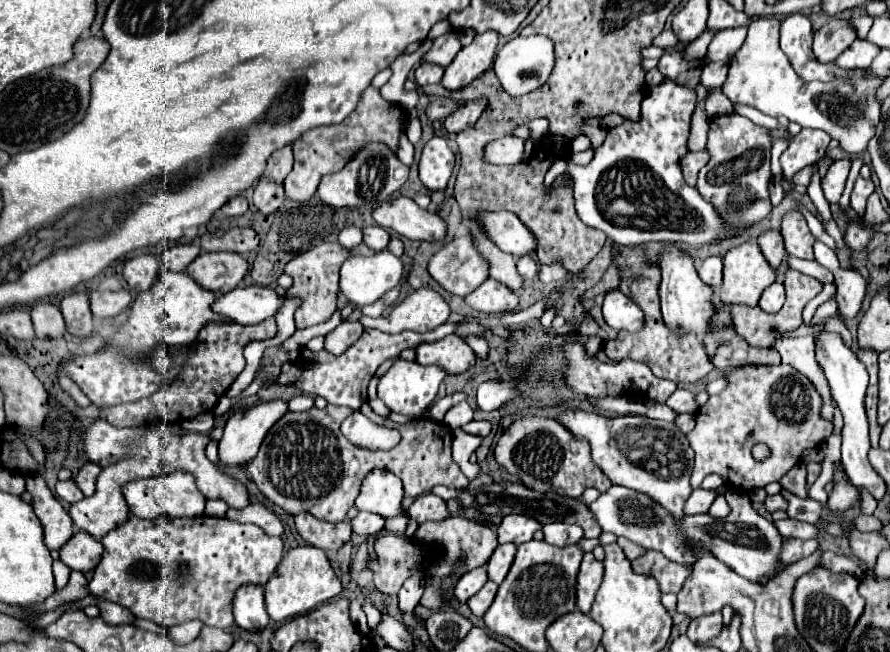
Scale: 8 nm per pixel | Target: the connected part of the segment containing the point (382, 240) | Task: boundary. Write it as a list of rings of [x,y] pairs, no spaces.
[[[363,226],[363,242],[371,250],[385,250],[389,242],[389,232],[381,226]]]

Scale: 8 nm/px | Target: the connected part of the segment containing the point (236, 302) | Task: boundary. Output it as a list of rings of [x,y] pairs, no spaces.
[[[237,286],[217,296],[213,310],[237,324],[259,324],[275,316],[283,306],[283,298],[267,286]]]

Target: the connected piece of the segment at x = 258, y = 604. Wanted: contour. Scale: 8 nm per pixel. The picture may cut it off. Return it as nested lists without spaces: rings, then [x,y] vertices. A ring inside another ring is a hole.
[[[241,586],[233,598],[235,624],[247,632],[263,630],[269,624],[269,614],[263,604],[261,586]]]

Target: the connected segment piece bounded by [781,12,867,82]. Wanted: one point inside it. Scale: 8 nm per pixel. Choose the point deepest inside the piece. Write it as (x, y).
(796, 29)

